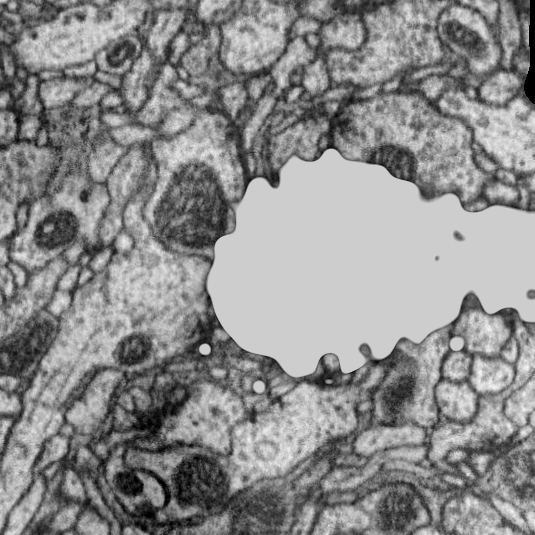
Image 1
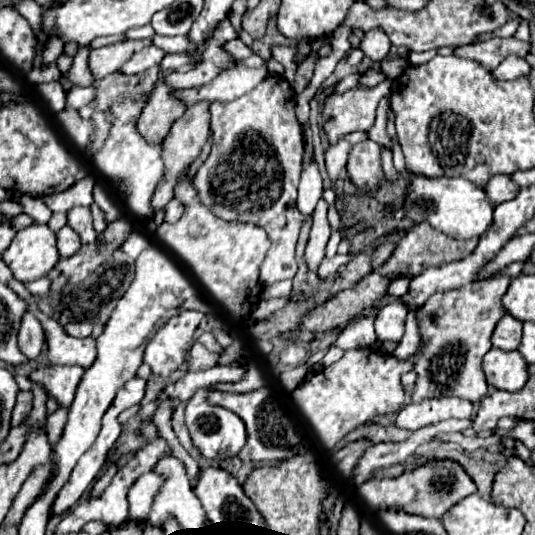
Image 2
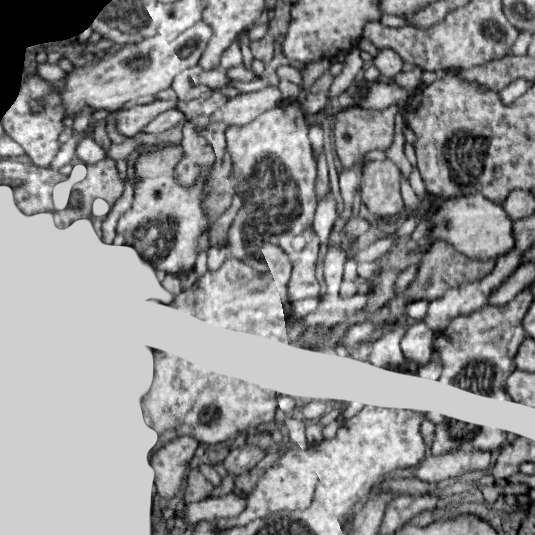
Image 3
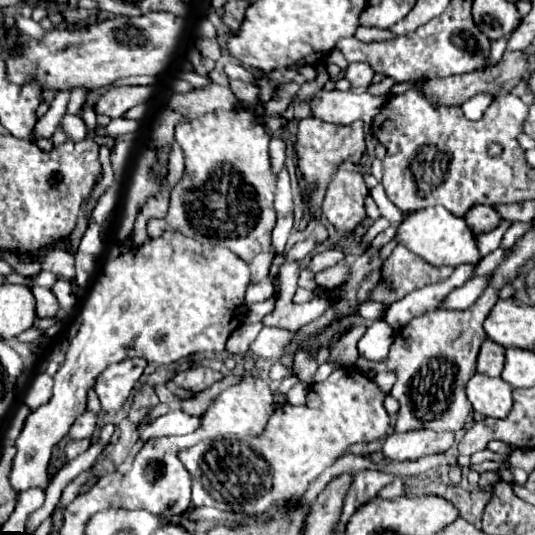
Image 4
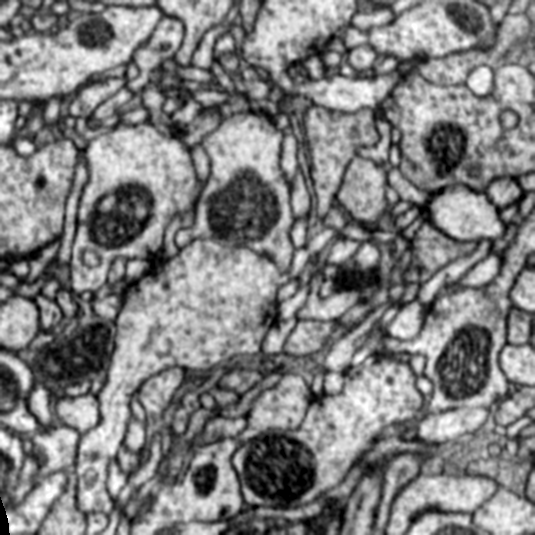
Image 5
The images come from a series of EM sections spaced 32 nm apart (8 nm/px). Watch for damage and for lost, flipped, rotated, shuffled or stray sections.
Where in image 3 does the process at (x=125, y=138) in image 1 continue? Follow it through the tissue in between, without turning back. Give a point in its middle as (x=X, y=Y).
(x=246, y=106)

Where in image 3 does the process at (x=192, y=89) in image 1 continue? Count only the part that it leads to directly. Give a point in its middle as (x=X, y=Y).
(x=244, y=74)

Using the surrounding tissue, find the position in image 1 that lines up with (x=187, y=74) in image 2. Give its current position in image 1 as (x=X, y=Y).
(x=127, y=113)

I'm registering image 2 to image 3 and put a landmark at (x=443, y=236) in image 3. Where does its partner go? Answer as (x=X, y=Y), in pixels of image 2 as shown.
(x=425, y=217)

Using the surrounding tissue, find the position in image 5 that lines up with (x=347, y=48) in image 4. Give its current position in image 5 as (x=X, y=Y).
(x=345, y=34)

